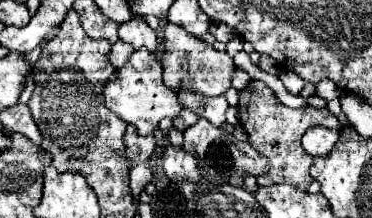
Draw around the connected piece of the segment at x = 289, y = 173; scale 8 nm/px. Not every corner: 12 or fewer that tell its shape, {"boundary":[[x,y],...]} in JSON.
{"boundary":[[251,80],[239,98],[249,144],[269,158],[259,186],[307,190],[311,126],[341,130],[327,108],[287,108]]}

